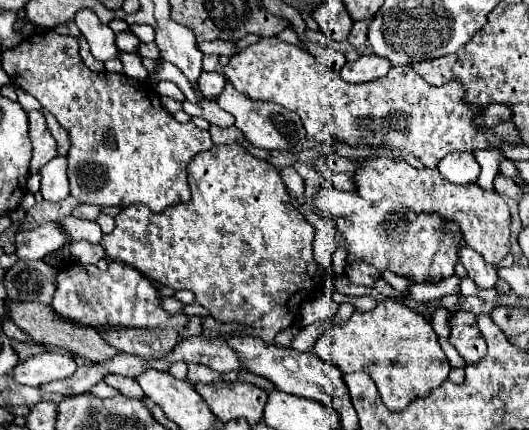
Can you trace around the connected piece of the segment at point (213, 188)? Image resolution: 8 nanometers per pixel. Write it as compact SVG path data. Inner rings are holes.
M239 142L199 152L191 160L187 176L191 186L191 200L187 204L171 206L161 214L153 214L145 206L124 208L115 218L115 230L101 238L101 246L107 258L133 266L161 286L195 292L197 302L211 310L213 318L247 324L251 328L247 334L271 344L281 330L295 322L299 306L315 290L315 282L326 287L325 270L313 260L315 230L291 206L279 170L269 162L253 158Z

